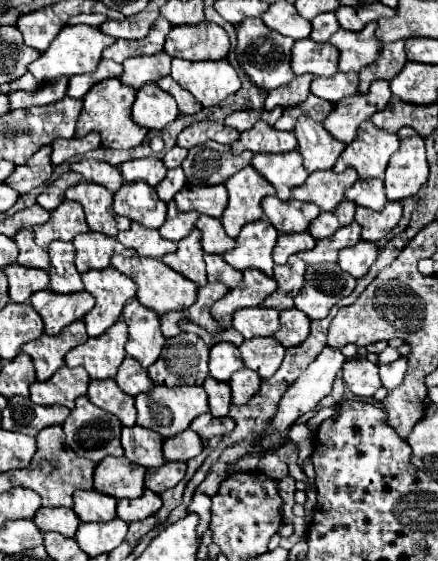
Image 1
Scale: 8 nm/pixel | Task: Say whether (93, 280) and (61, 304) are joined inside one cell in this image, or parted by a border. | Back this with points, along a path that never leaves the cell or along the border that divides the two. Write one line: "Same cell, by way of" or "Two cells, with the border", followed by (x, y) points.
Two cells, with the border (84, 290), (88, 291), (88, 293), (90, 293), (90, 295), (92, 295), (92, 297), (94, 297), (95, 299), (94, 308), (84, 317), (84, 320)

